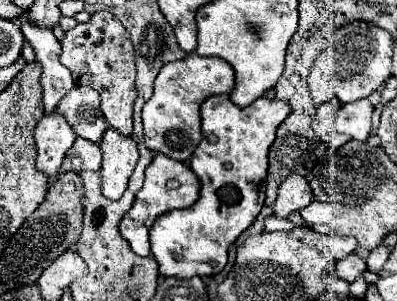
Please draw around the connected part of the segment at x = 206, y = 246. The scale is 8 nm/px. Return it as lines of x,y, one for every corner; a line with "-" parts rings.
229,95
209,97
201,105
203,141
191,157
191,169
201,181
197,203
183,211
163,213
149,231
151,253
159,263
163,277
209,277
227,265
227,249
253,225
265,201
267,153
275,141
277,127
287,119
291,107
287,101
261,97
245,109
231,103

